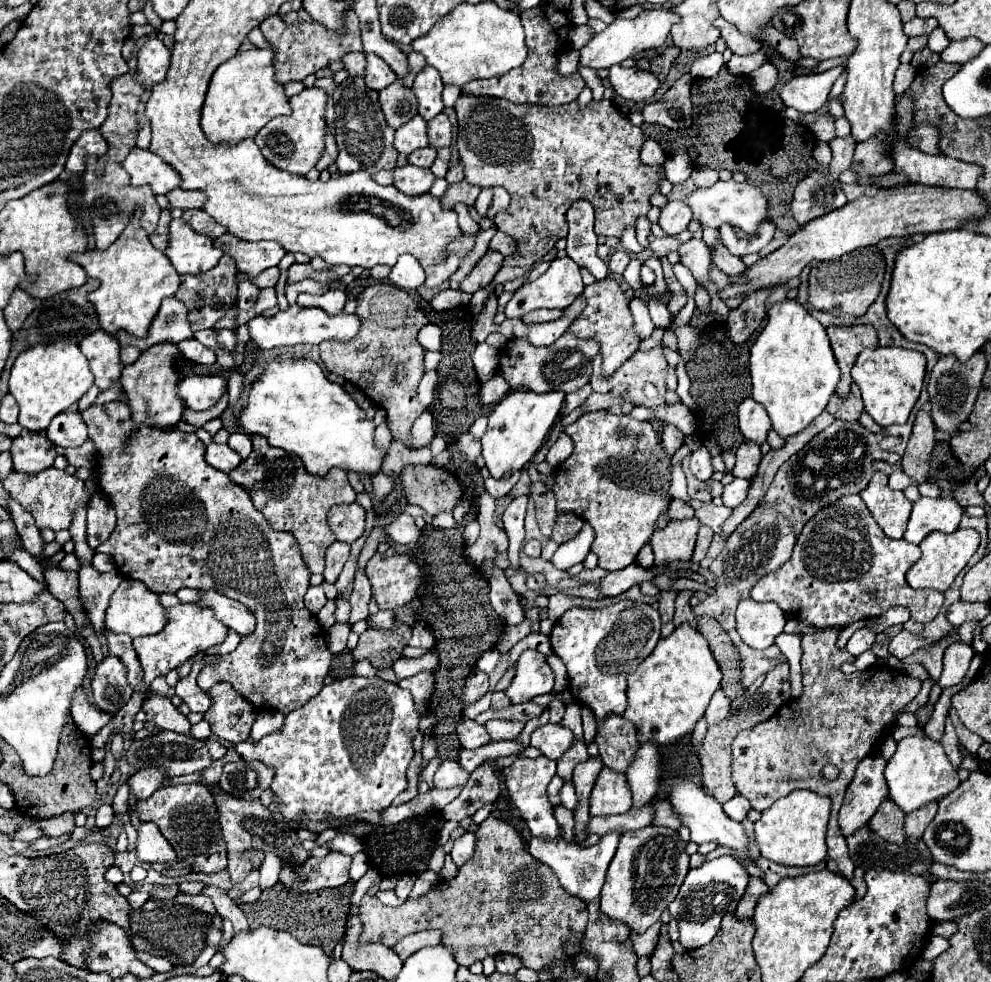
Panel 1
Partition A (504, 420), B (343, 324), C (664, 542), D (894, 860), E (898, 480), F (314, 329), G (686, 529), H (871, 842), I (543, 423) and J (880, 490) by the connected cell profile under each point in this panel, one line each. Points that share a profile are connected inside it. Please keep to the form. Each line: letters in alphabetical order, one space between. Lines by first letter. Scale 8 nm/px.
A I
B F
C G
D H
E
J

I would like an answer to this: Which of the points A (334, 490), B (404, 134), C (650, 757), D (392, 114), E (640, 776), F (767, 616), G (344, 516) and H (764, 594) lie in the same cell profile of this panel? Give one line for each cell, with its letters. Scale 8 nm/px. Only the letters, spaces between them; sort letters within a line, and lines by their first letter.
A
B
C E
D
F
G
H

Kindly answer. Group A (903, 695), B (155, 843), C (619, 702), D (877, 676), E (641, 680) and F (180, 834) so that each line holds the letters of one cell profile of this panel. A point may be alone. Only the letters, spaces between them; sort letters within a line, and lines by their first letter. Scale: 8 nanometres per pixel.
A D
B
C
E
F

